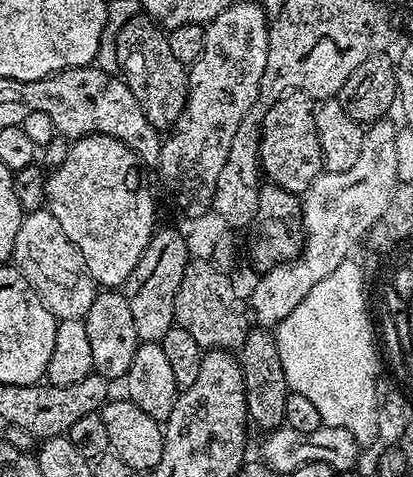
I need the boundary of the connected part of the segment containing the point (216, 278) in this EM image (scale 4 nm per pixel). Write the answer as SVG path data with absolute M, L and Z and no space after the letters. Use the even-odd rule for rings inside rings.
M191 259L190 265L184 270L184 278L180 278L180 290L176 290L174 307L175 325L188 330L188 334L196 338L203 350L241 349L244 338L252 327L247 301L243 293L242 296L238 293L237 286L222 273L225 271L217 263L207 260Z

